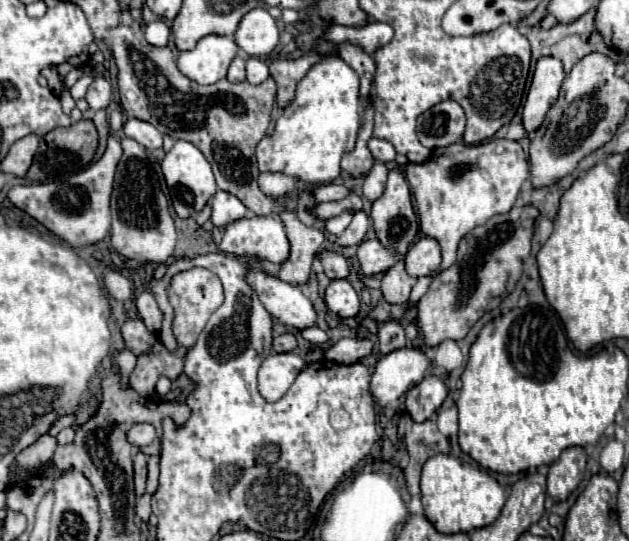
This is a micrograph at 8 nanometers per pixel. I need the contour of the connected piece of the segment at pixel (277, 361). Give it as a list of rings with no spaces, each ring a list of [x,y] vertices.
[[[287,352],[271,354],[259,368],[259,392],[267,402],[277,402],[285,396],[289,386],[295,382],[297,374],[307,366],[305,358]]]

